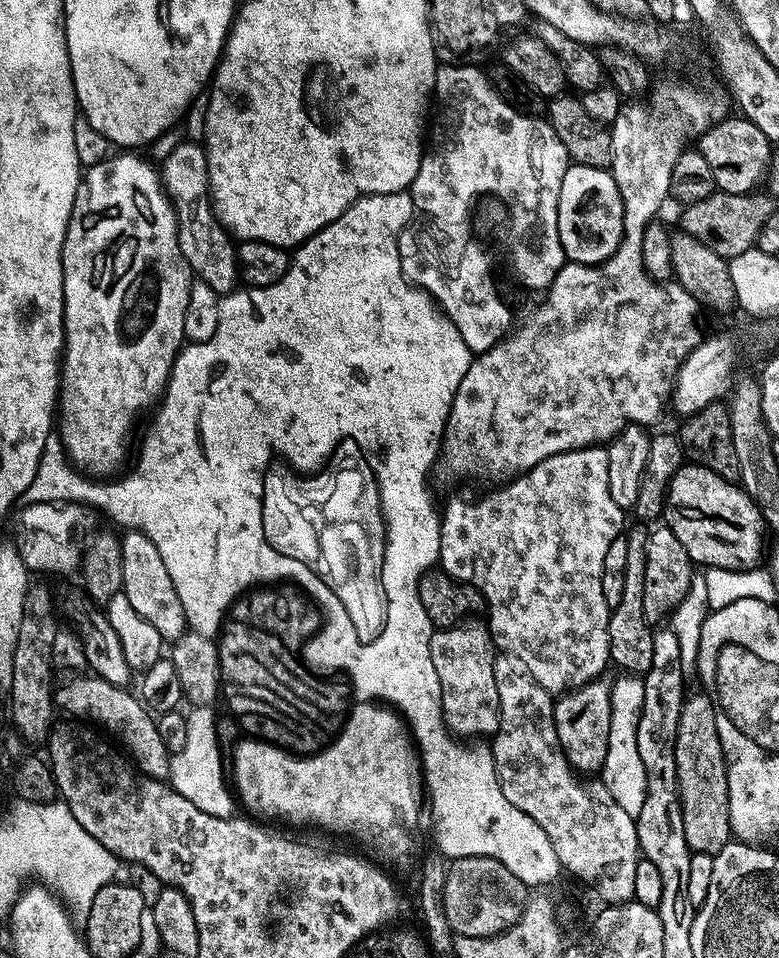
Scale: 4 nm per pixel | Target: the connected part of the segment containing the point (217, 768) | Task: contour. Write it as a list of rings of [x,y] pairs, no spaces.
[[[192,706],[192,709],[187,709],[186,746],[182,746],[182,750],[171,757],[170,788],[182,794],[182,798],[194,802],[198,810],[214,818],[229,818],[235,813],[232,811],[238,808],[238,804],[226,779],[226,760],[225,757],[224,760],[220,757],[220,740],[216,737],[216,716],[212,710],[208,706]]]

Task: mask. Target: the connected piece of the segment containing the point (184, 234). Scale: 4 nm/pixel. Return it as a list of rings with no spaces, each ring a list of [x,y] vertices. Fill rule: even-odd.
[[[203,143],[180,144],[170,149],[164,168],[162,164],[162,179],[167,191],[174,197],[174,207],[178,213],[180,253],[192,267],[193,273],[218,293],[237,291],[242,280],[238,244],[214,207],[208,179],[208,154]]]

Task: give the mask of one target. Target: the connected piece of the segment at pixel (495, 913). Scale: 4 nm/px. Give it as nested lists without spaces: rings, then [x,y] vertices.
[[[465,856],[448,866],[444,910],[451,931],[459,937],[492,937],[516,924],[522,911],[524,885],[496,859]]]

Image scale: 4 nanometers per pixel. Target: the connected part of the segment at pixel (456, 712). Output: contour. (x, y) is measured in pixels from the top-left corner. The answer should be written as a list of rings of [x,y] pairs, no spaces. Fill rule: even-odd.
[[[457,626],[454,628],[435,629],[430,640],[430,658],[433,659],[434,670],[437,671],[438,682],[442,689],[442,710],[444,727],[448,729],[449,733],[456,738],[470,738],[472,736],[491,737],[496,734],[497,728],[500,725],[500,703],[498,702],[497,682],[494,679],[494,662],[496,661],[496,647],[495,641],[489,634],[487,627],[480,626],[480,628],[464,628],[468,626]]]

